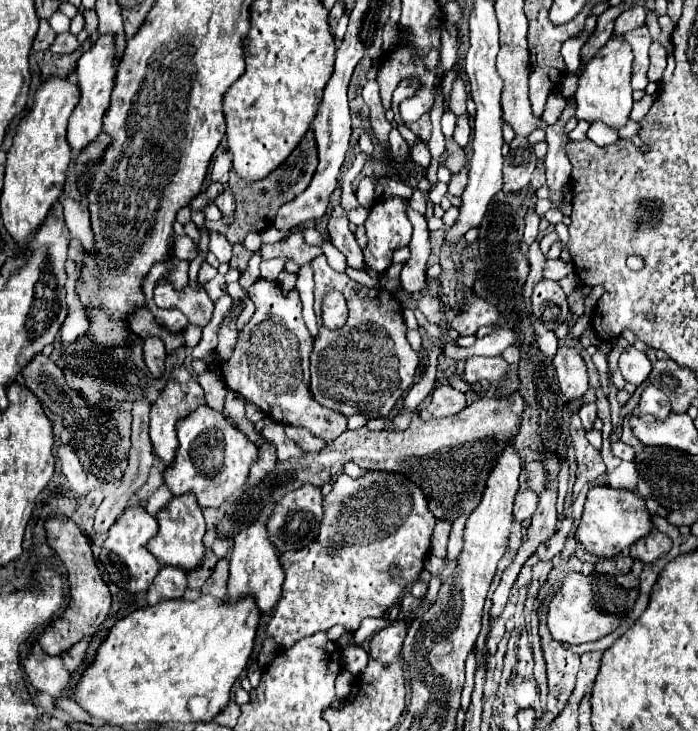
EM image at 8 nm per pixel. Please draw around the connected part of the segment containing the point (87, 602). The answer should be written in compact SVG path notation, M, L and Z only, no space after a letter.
M57 514L49 516L49 520L45 520L43 526L45 526L45 534L47 534L49 546L55 550L55 556L67 568L69 604L67 604L67 610L37 636L37 642L41 644L41 648L47 654L59 656L67 648L71 648L71 644L75 644L75 642L79 642L83 638L91 638L97 632L99 624L109 614L111 594L109 594L109 588L107 588L107 584L103 582L103 578L101 578L99 570L97 570L97 564L93 560L93 552L91 552L89 540L81 532L81 528L73 520L69 520L67 516L57 516Z

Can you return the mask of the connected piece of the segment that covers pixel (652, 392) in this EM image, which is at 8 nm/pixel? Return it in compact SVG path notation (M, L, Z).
M645 386L645 388L641 390L641 400L639 400L637 410L639 410L641 414L651 414L651 416L655 416L657 420L663 420L663 416L669 416L671 404L669 404L665 392L661 392L661 390L655 388L655 386Z

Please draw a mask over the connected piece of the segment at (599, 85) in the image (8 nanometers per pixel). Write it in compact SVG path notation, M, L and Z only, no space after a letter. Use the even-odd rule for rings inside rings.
M611 34L607 44L597 50L597 54L585 64L583 74L579 78L579 88L575 92L577 110L575 115L567 122L565 133L572 131L579 120L601 120L611 128L621 128L629 120L629 112L633 106L631 98L631 66L633 66L633 54L631 46L623 40L623 36Z

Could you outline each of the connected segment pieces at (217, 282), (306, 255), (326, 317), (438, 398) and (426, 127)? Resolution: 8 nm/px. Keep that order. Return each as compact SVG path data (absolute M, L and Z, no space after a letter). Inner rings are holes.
M217 274L213 280L209 280L207 284L203 284L203 288L211 296L211 300L217 300L217 298L221 298L227 292L225 290L225 278L221 274Z
M293 232L285 242L275 242L275 244L263 244L259 248L261 260L269 260L269 258L289 258L293 262L297 262L299 266L315 260L321 254L321 248L317 246L309 246L303 242L301 232Z
M336 291L329 292L322 306L323 326L329 330L337 330L347 320L347 305L343 295Z
M441 384L435 388L431 404L421 410L421 420L433 420L433 418L445 418L451 414L457 414L465 408L465 394L457 392L449 384Z
M423 114L417 122L407 124L407 128L411 128L425 146L429 144L429 138L431 138L431 120L429 120L429 114Z

